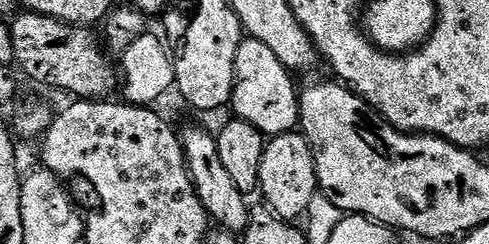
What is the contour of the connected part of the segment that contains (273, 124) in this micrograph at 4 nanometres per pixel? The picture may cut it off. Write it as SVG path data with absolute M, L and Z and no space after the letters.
M249 37L242 40L239 55L235 55L235 75L237 82L233 88L231 109L242 121L251 123L253 127L272 139L292 133L298 128L301 120L301 103L298 86L293 86L294 74L283 63L267 43L259 43L259 39Z

